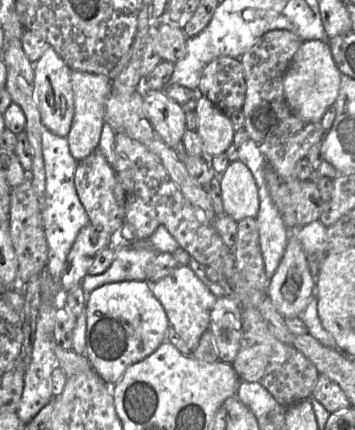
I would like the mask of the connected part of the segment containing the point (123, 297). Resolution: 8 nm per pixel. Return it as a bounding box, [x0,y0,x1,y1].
[86,281,168,385]

